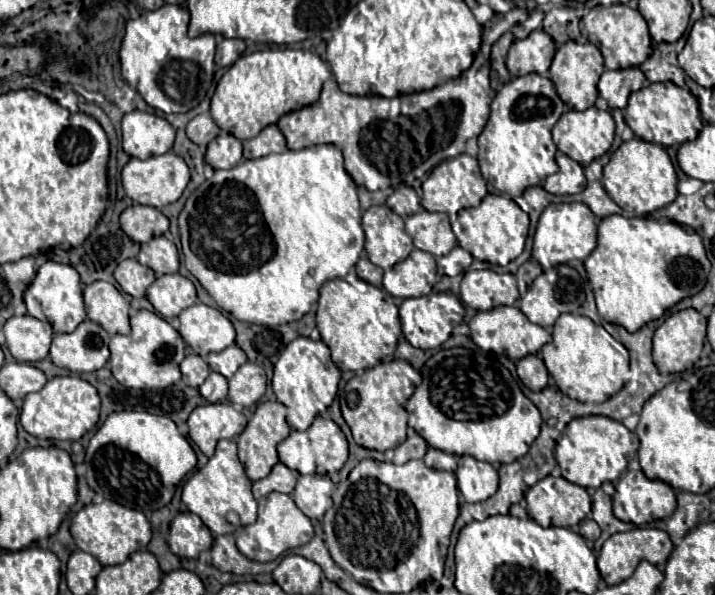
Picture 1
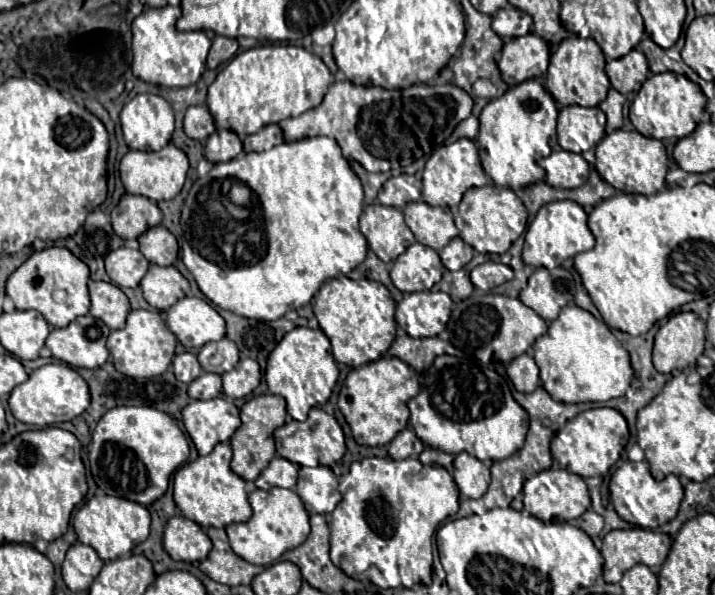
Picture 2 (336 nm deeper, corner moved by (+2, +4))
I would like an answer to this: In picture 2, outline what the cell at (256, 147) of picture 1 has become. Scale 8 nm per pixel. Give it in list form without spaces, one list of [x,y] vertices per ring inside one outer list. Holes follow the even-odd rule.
[[[269,124],[269,126],[263,127],[265,128],[255,132],[255,150],[269,150],[277,144],[283,144],[283,132],[277,124]]]

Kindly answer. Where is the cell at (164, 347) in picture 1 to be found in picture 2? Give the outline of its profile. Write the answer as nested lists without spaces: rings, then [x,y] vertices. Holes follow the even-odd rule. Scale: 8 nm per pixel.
[[[131,310],[127,316],[127,326],[123,330],[113,330],[107,338],[107,348],[113,356],[113,366],[117,368],[117,372],[129,378],[151,378],[163,374],[173,362],[175,346],[175,334],[169,332],[159,312],[151,310]]]

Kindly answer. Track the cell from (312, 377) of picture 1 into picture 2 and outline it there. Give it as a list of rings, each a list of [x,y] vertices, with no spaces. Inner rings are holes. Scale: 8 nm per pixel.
[[[293,328],[283,336],[283,342],[275,346],[275,350],[269,354],[265,380],[273,394],[283,396],[286,409],[293,420],[303,422],[309,414],[309,410],[317,404],[325,404],[335,388],[339,378],[337,362],[331,354],[329,338],[323,334],[323,330],[311,330],[311,328]]]

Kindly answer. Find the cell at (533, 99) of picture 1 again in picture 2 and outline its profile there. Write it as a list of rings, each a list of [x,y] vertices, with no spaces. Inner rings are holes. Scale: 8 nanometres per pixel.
[[[525,80],[517,86],[511,86],[503,96],[487,102],[487,106],[483,108],[483,112],[479,116],[479,122],[481,122],[481,126],[479,126],[479,136],[477,136],[475,144],[477,144],[485,174],[497,186],[517,190],[517,188],[535,184],[545,176],[545,170],[539,166],[539,160],[549,156],[553,150],[551,140],[555,136],[555,126],[557,126],[557,104],[543,84],[539,84],[537,80]]]

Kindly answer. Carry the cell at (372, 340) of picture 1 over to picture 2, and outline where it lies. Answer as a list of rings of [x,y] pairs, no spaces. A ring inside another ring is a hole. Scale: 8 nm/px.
[[[347,276],[331,278],[319,288],[313,310],[321,330],[331,342],[335,362],[357,368],[381,358],[395,340],[395,300],[379,282],[367,278],[351,280]]]

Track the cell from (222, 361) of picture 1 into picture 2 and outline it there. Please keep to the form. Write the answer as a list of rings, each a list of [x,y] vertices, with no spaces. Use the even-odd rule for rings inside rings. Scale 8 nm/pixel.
[[[223,338],[219,342],[207,342],[199,354],[197,354],[201,366],[205,372],[215,372],[215,374],[225,374],[235,368],[239,362],[239,350],[235,342],[229,338]]]

